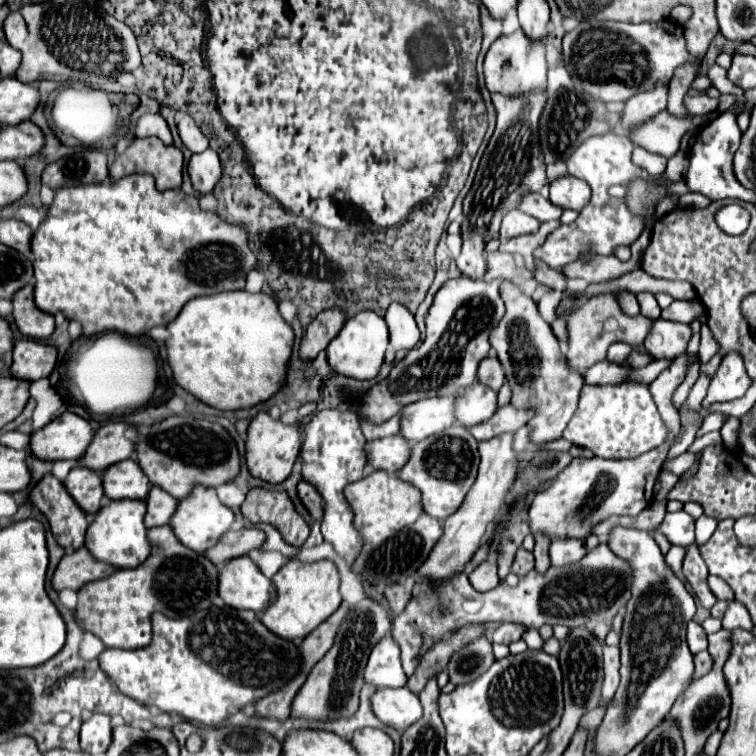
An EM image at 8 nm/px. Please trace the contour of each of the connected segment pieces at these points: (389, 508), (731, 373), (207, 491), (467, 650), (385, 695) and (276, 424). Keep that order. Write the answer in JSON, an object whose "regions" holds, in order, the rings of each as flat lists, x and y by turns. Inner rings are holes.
{"regions":[[[376,470,348,484,344,496,354,512,354,528,362,538,362,550,350,570,374,588,398,584,414,576,442,536,442,524,420,510,420,492,398,480,396,474,388,476]],[[732,352,722,360,716,376,712,378,708,396,704,398,702,408,710,408,716,402,730,402,730,400,742,398,750,388,750,384,752,380,748,380,742,358,736,352]],[[194,484,192,492,184,500,178,502,176,512,170,518,170,526,176,534,176,538,184,546,192,548,194,552,206,552,230,528,232,522,234,522,234,512,218,500,214,488,208,488,202,484]],[[480,636,452,654,452,660,448,662,450,682,454,686,468,684,482,676,494,664,494,660,492,642,486,636]],[[380,688,370,696,370,706,376,718,398,730,404,732,410,724,420,720,422,706,414,692,408,692,408,688]],[[260,412,248,428,248,438,246,438,246,466,248,472,254,478,260,478,268,484,280,484,284,482,290,472,292,466,300,454,300,438,298,438,298,426,296,424,282,424,280,420,272,418,268,412]]]}

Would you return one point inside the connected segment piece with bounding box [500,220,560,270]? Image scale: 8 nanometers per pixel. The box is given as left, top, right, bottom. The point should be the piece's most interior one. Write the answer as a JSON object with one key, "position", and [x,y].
{"position":[525,245]}

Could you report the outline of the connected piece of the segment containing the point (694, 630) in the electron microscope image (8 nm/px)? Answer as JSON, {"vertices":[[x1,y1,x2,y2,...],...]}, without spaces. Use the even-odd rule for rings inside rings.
{"vertices":[[690,622,688,624,688,646,690,646,690,652,692,654,708,648,706,632,704,632,704,628,698,622]]}

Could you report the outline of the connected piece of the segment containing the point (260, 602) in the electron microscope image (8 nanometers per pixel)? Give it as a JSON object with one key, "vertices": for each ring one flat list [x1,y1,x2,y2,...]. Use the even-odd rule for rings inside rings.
{"vertices":[[238,556,218,570,218,596,230,608,262,612,276,596,274,584,248,556]]}

